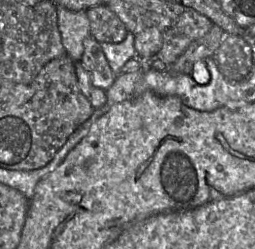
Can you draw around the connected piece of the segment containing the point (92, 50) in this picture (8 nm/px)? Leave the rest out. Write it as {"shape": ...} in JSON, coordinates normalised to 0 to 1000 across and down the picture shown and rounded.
{"shape":[[[349,141],[325,165],[329,209],[318,253],[349,293],[361,337],[412,365],[439,345],[455,297],[435,277],[392,169]]]}

